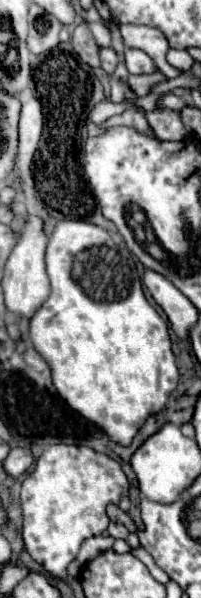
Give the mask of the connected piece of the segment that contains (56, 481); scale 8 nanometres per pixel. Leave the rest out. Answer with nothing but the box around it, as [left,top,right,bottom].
[20,444,128,580]

